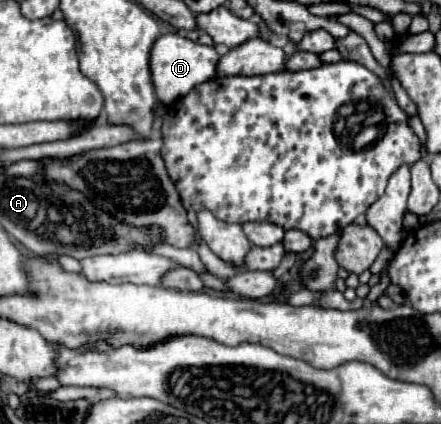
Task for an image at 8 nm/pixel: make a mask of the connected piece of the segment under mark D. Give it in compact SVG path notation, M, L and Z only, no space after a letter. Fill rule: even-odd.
M169 32L159 36L149 54L149 70L151 70L151 80L155 86L155 94L161 102L175 102L189 94L195 86L211 80L217 76L215 68L219 62L219 54L213 46L203 46L199 42L191 42L185 36L179 36L177 32Z

